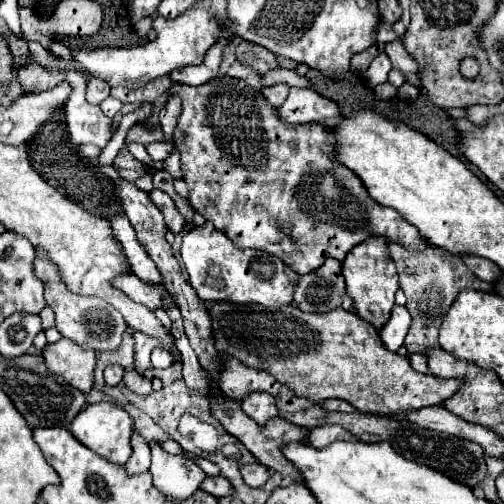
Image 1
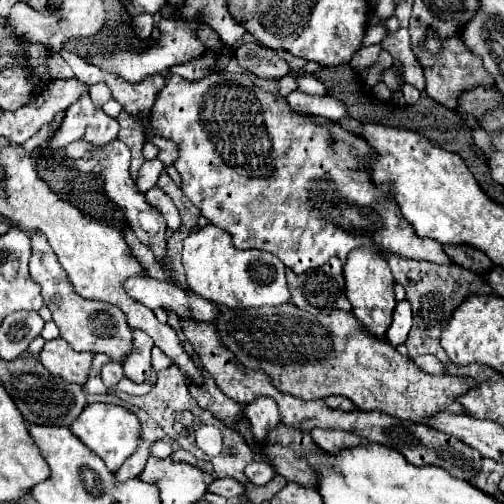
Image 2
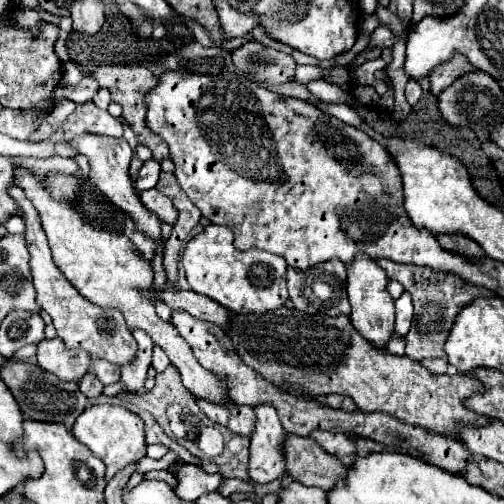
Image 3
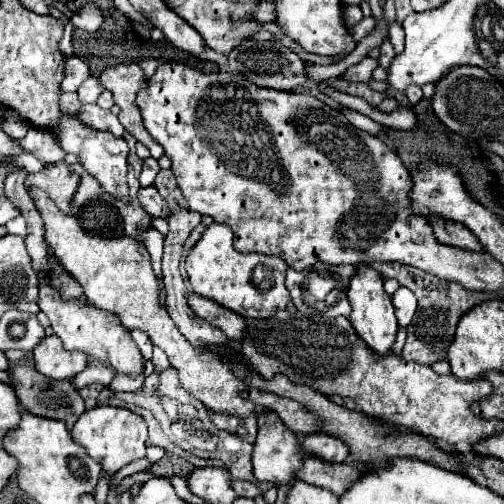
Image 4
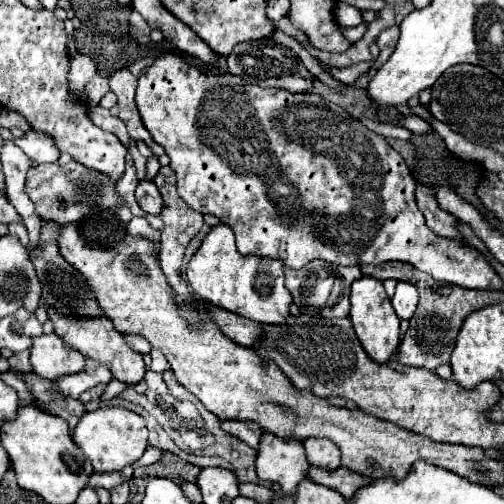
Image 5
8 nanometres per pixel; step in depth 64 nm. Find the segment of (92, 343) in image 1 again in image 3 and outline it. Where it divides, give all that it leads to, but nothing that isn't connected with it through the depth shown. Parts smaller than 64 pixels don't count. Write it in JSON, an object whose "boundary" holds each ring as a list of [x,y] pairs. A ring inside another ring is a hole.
{"boundary":[[[10,184],[8,194],[20,204],[20,210],[24,212],[26,242],[28,242],[28,250],[30,250],[32,282],[34,282],[34,288],[38,292],[36,300],[42,306],[42,310],[46,310],[50,314],[52,324],[58,330],[58,336],[64,340],[64,344],[68,348],[86,350],[94,358],[104,358],[104,360],[114,362],[118,366],[124,366],[124,364],[132,362],[138,348],[136,348],[136,340],[132,336],[132,330],[124,322],[122,312],[116,310],[116,308],[104,308],[104,306],[92,304],[76,292],[76,288],[66,280],[66,276],[56,268],[56,264],[52,260],[52,252],[50,252],[46,234],[40,226],[40,218],[38,218],[34,206],[26,200],[24,192],[20,188],[16,188],[14,184]]]}

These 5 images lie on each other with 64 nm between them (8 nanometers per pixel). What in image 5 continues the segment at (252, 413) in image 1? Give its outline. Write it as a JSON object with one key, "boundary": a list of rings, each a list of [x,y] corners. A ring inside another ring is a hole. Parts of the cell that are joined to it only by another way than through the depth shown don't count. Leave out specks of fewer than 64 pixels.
{"boundary":[[[262,430],[256,452],[256,474],[260,480],[276,482],[284,494],[294,494],[298,482],[306,478],[308,466],[300,440],[280,438]]]}

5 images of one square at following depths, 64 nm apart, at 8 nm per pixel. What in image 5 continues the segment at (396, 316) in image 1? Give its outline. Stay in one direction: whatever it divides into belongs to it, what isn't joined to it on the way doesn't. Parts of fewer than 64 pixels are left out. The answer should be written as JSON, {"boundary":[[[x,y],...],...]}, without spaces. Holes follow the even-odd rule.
{"boundary":[[[398,282],[396,292],[392,296],[392,306],[394,306],[398,318],[410,320],[416,310],[416,304],[418,304],[418,290],[412,288],[412,284],[408,284],[408,282]]]}

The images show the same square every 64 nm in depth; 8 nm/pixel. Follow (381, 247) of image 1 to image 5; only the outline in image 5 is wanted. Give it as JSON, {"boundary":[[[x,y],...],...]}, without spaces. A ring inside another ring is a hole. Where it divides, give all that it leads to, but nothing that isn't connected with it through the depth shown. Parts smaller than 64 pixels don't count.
{"boundary":[[[362,276],[360,280],[352,282],[352,292],[350,292],[350,320],[354,324],[356,336],[362,342],[366,354],[384,364],[386,360],[390,360],[398,348],[398,332],[400,332],[400,318],[396,316],[390,298],[384,292],[384,286],[380,280],[376,280],[374,276]]]}

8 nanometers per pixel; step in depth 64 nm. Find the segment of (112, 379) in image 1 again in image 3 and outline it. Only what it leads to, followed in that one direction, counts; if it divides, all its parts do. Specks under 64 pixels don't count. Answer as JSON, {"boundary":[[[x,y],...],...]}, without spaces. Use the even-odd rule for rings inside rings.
{"boundary":[[[94,358],[92,364],[90,364],[90,370],[100,378],[100,382],[106,386],[106,384],[114,384],[120,380],[120,368],[108,360],[100,360],[100,358]]]}

